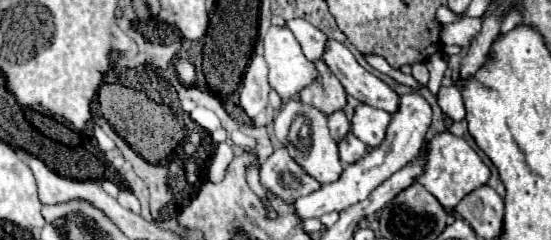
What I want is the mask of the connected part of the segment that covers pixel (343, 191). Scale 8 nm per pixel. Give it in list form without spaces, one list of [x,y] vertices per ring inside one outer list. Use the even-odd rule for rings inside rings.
[[[414,92],[414,94],[402,96],[398,110],[392,114],[392,120],[390,120],[390,126],[386,130],[386,138],[382,140],[382,144],[378,148],[370,148],[368,154],[364,158],[360,158],[358,162],[346,164],[346,168],[342,170],[342,174],[336,182],[326,184],[308,196],[298,198],[294,202],[294,206],[296,206],[296,212],[300,214],[300,218],[320,218],[322,214],[332,212],[332,210],[342,212],[348,206],[368,198],[368,194],[374,188],[378,188],[394,172],[398,172],[400,168],[404,168],[408,162],[412,162],[418,156],[418,152],[422,150],[430,120],[432,120],[432,108],[420,94]]]

